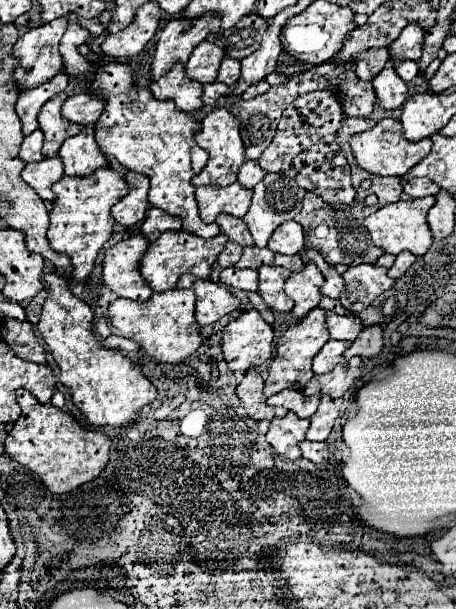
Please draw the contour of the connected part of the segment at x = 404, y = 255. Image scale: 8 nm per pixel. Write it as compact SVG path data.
M400 252L400 254L396 256L394 266L388 270L388 276L394 278L394 280L402 278L402 274L404 274L414 262L416 262L416 256L414 256L414 254L410 254L410 252Z

